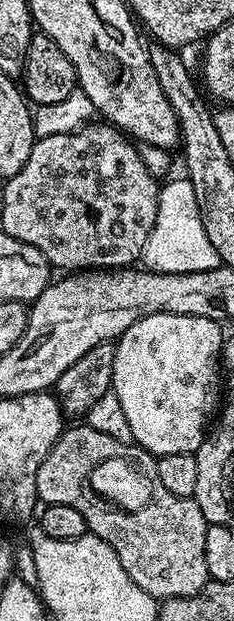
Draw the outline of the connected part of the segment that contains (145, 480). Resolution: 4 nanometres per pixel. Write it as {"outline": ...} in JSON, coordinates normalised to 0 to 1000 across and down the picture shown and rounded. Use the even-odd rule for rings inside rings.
{"outline":[[[338,683],[269,691],[231,720],[205,728],[171,760],[154,760],[154,792],[197,815],[291,812],[359,831],[368,852],[444,870],[513,895],[530,921],[615,953],[654,963],[799,963],[850,957],[876,947],[897,923],[889,908],[872,908],[872,863],[889,845],[863,820],[825,802],[774,802],[684,775],[684,760],[667,760],[671,736],[585,715],[479,709],[410,689]]]}

